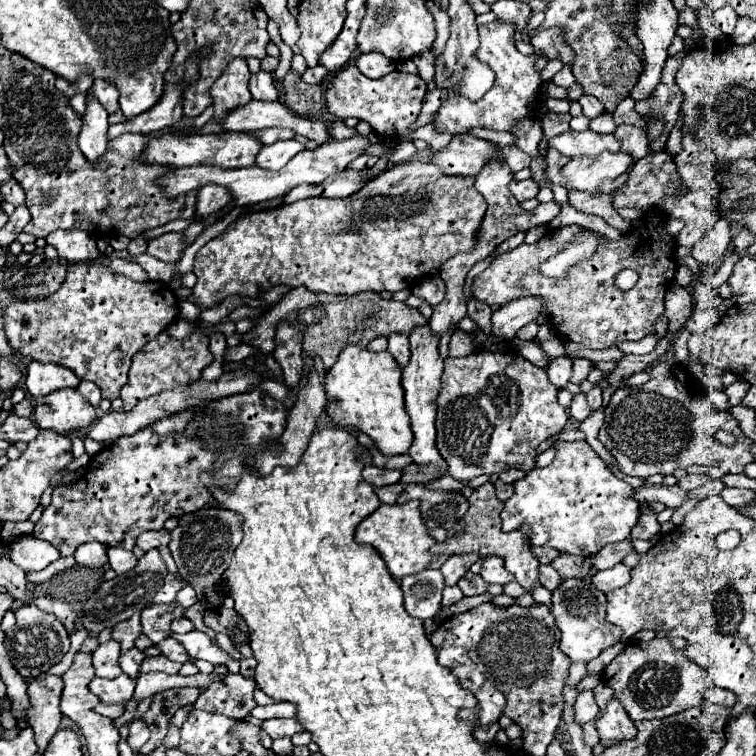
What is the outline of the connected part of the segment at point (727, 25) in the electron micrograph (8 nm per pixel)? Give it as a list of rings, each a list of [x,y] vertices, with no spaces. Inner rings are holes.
[[[721,7],[713,13],[713,25],[725,35],[733,33],[735,23],[737,23],[737,13],[731,7]]]

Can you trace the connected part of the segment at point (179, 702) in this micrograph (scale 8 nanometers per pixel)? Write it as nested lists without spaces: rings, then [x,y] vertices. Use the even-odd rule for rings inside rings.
[[[197,687],[167,689],[167,691],[161,691],[153,697],[149,711],[143,715],[143,721],[147,723],[147,727],[151,731],[149,741],[143,745],[143,755],[151,753],[153,749],[157,749],[163,743],[163,737],[167,733],[167,725],[169,725],[171,717],[175,715],[175,711],[185,705],[195,703],[197,697],[199,697]]]

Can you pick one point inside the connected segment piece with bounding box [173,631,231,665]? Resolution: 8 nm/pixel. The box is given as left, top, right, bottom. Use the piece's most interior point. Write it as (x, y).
(199, 646)

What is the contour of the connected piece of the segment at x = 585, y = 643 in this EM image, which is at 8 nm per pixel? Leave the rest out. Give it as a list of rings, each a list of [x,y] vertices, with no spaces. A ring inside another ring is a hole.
[[[567,579],[553,591],[553,605],[551,613],[561,629],[561,645],[559,649],[573,661],[573,663],[589,663],[591,659],[599,657],[599,653],[607,647],[613,647],[621,641],[619,627],[605,621],[605,595],[589,581],[589,579]]]

